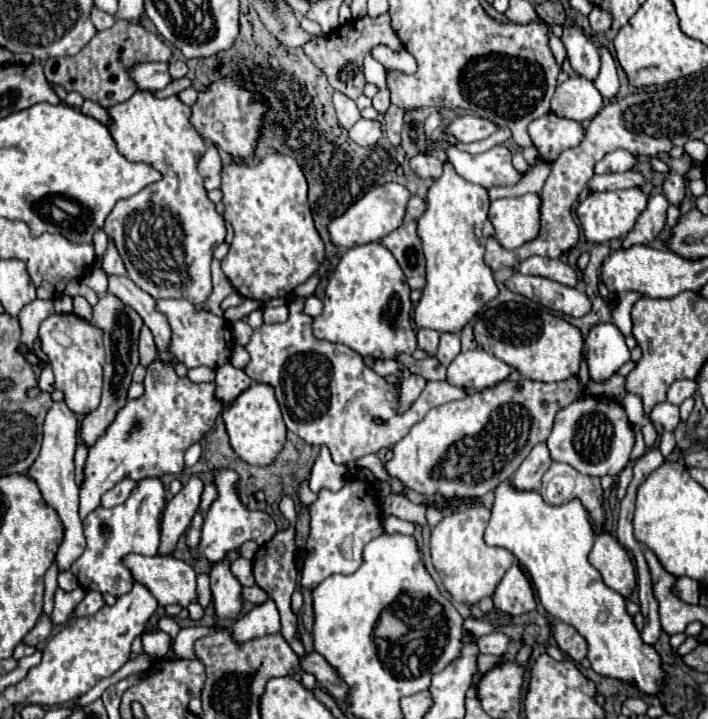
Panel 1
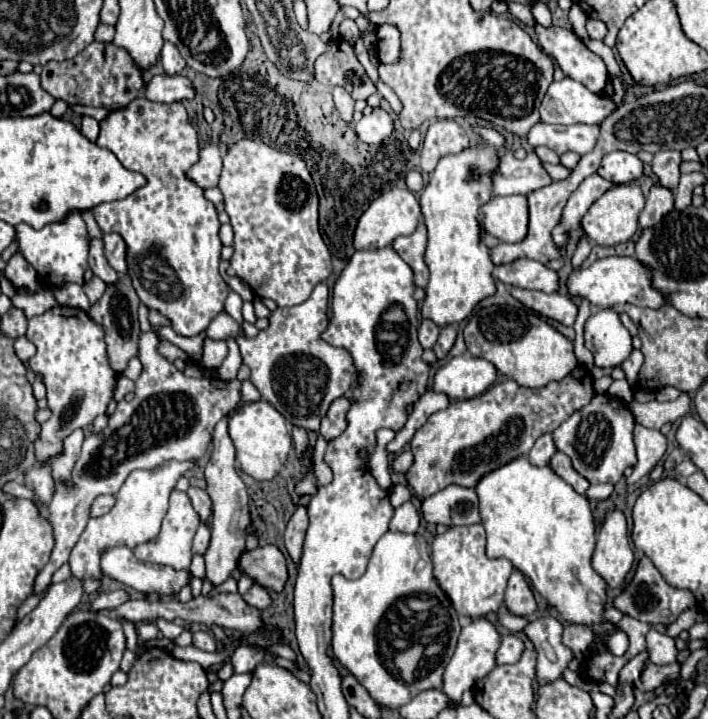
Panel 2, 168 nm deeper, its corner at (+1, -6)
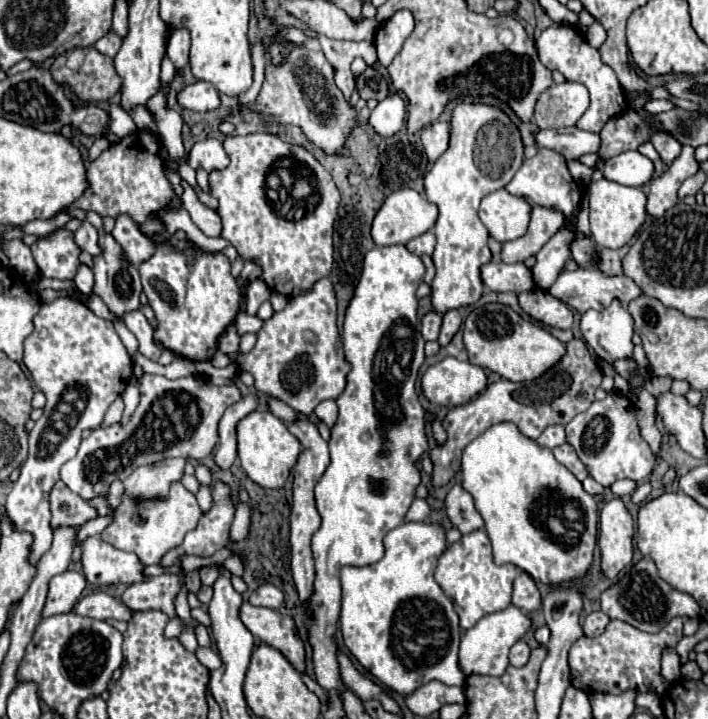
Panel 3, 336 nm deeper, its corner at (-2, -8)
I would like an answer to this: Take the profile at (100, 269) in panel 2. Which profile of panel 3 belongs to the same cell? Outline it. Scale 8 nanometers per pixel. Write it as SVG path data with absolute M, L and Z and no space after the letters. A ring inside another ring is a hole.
M82 221L80 229L74 233L74 241L82 251L88 251L90 255L98 253L98 233L88 221Z

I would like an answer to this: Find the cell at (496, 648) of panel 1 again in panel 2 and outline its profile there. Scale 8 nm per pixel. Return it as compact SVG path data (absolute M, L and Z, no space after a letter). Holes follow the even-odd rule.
M507 635L507 637L501 639L501 645L499 645L497 655L495 655L495 661L497 661L497 665L517 663L521 651L523 651L523 641L519 637L515 637L515 635Z

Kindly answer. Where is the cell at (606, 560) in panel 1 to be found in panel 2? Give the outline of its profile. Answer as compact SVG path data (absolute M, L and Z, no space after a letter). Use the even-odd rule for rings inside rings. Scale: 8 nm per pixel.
M611 511L605 515L591 565L613 589L621 587L625 575L631 571L633 551L627 541L627 523L621 511Z

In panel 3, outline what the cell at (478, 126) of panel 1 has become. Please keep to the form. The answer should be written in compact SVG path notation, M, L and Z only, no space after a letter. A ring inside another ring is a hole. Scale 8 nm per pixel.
M434 121L426 129L422 129L420 141L424 145L430 163L434 163L448 149L448 139L450 139L450 125L444 121Z

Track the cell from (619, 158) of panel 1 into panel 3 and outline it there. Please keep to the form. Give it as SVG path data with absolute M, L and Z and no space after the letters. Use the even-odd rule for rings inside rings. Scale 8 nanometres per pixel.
M624 151L604 161L602 173L608 181L630 187L642 187L652 179L654 165L648 157L638 151Z

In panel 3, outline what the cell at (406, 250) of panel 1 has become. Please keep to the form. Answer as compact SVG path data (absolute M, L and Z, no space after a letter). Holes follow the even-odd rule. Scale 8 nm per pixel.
M426 231L424 235L420 235L420 237L412 239L410 243L406 243L410 253L418 255L422 259L422 263L426 265L426 275L424 275L426 283L432 283L432 279L434 279L434 263L432 263L434 245L436 245L436 237L434 237L432 231Z

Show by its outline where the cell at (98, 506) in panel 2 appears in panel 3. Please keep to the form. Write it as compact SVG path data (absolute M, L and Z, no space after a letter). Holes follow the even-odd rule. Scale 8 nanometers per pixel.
M56 481L56 485L50 491L50 527L80 527L88 519L94 519L94 507L90 507L84 499L80 499L76 493L72 493L62 481Z

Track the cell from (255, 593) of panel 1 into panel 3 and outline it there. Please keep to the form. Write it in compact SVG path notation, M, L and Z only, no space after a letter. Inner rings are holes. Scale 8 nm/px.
M264 583L260 585L256 591L252 591L250 599L248 599L252 605L258 605L258 607L268 607L268 609L278 609L284 601L284 595L278 587L270 585L270 583Z

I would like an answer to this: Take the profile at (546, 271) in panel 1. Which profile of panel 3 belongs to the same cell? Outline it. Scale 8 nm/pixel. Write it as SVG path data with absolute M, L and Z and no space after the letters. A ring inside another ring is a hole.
M490 261L486 265L482 265L480 269L480 277L482 283L496 293L502 291L514 291L514 293L522 293L522 291L530 291L532 289L532 281L530 281L530 269L524 263L502 263L502 261Z

